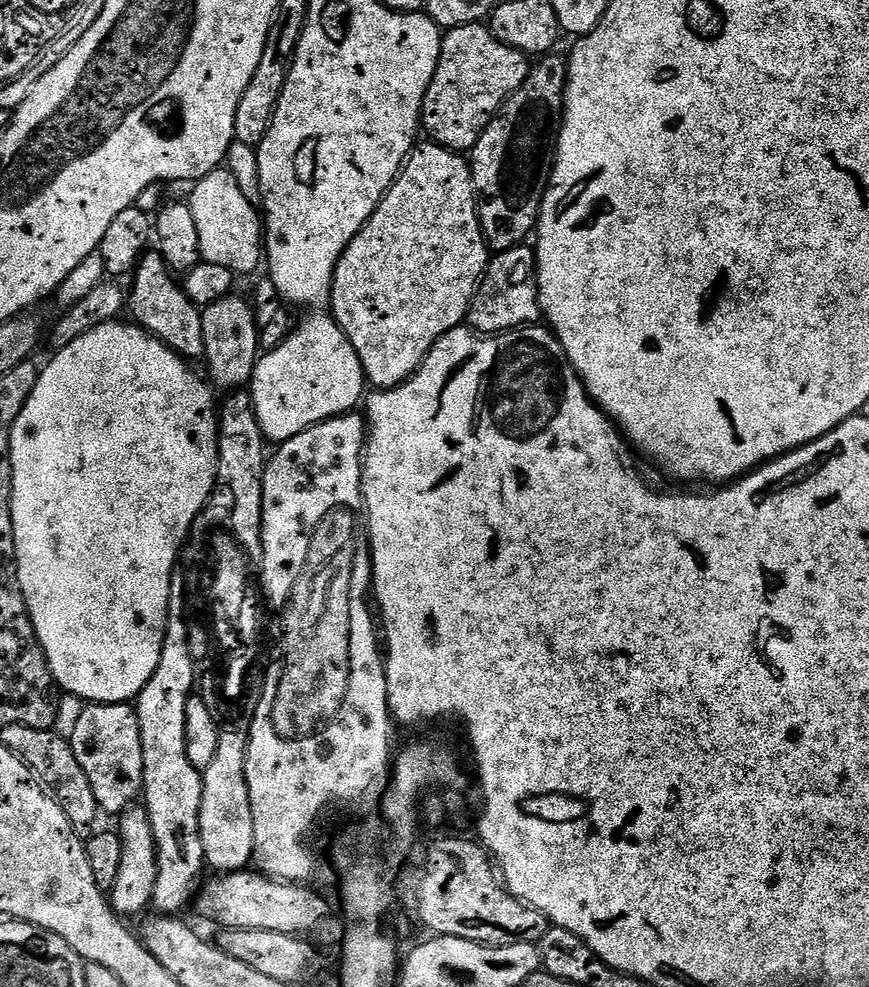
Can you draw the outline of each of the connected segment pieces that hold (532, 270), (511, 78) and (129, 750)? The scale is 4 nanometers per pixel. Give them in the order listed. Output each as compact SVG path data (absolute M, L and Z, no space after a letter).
M522 243L505 252L495 253L489 259L476 297L468 308L467 323L481 334L495 334L535 325L541 316L535 247Z
M483 23L447 29L440 41L440 57L434 78L426 90L422 128L435 143L454 152L467 153L478 142L488 123L508 97L526 82L529 57L506 46Z
M85 703L82 718L78 718L78 726L70 738L70 743L74 750L74 758L78 758L82 770L86 770L86 778L90 778L90 786L94 790L94 796L98 798L101 813L108 815L109 812L113 818L119 817L141 799L144 790L142 730L136 709L131 703Z

